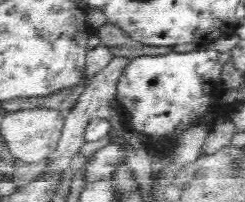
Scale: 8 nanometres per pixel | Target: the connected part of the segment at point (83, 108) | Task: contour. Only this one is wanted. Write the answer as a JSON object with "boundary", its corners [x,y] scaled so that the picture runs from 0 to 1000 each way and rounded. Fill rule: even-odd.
{"boundary":[[[465,282],[424,337],[392,347],[388,366],[363,386],[351,426],[343,426],[343,446],[335,446],[331,475],[257,564],[265,609],[237,698],[237,723],[180,787],[196,792],[196,812],[188,812],[171,861],[159,866],[163,876],[208,876],[220,856],[237,861],[286,827],[286,792],[322,757],[327,728],[351,698],[343,693],[343,644],[380,584],[433,589],[453,614],[453,629],[473,644],[502,639],[514,624],[486,554],[457,530],[453,505],[461,475],[473,465],[469,426],[478,396],[490,391],[514,307],[522,307],[522,282]]]}

